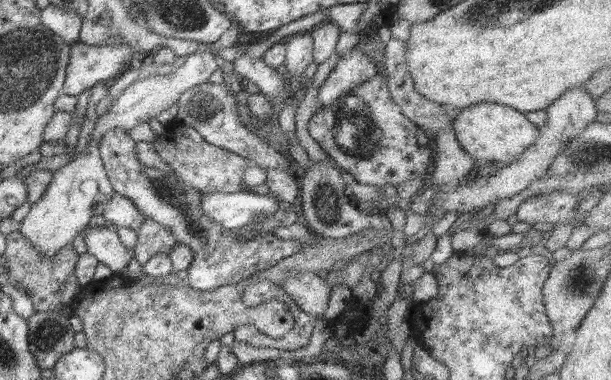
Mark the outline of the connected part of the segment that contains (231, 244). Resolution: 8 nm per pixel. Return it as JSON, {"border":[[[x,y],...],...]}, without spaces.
{"border":[[[127,130],[107,131],[99,142],[100,158],[113,189],[135,204],[142,214],[163,227],[168,227],[178,244],[188,245],[193,261],[187,267],[187,282],[193,289],[213,291],[218,287],[236,284],[273,267],[282,259],[301,251],[299,240],[277,238],[262,231],[248,240],[238,240],[234,230],[227,229],[207,217],[201,209],[204,193],[186,184],[180,175],[147,167],[136,154],[136,143]]]}

